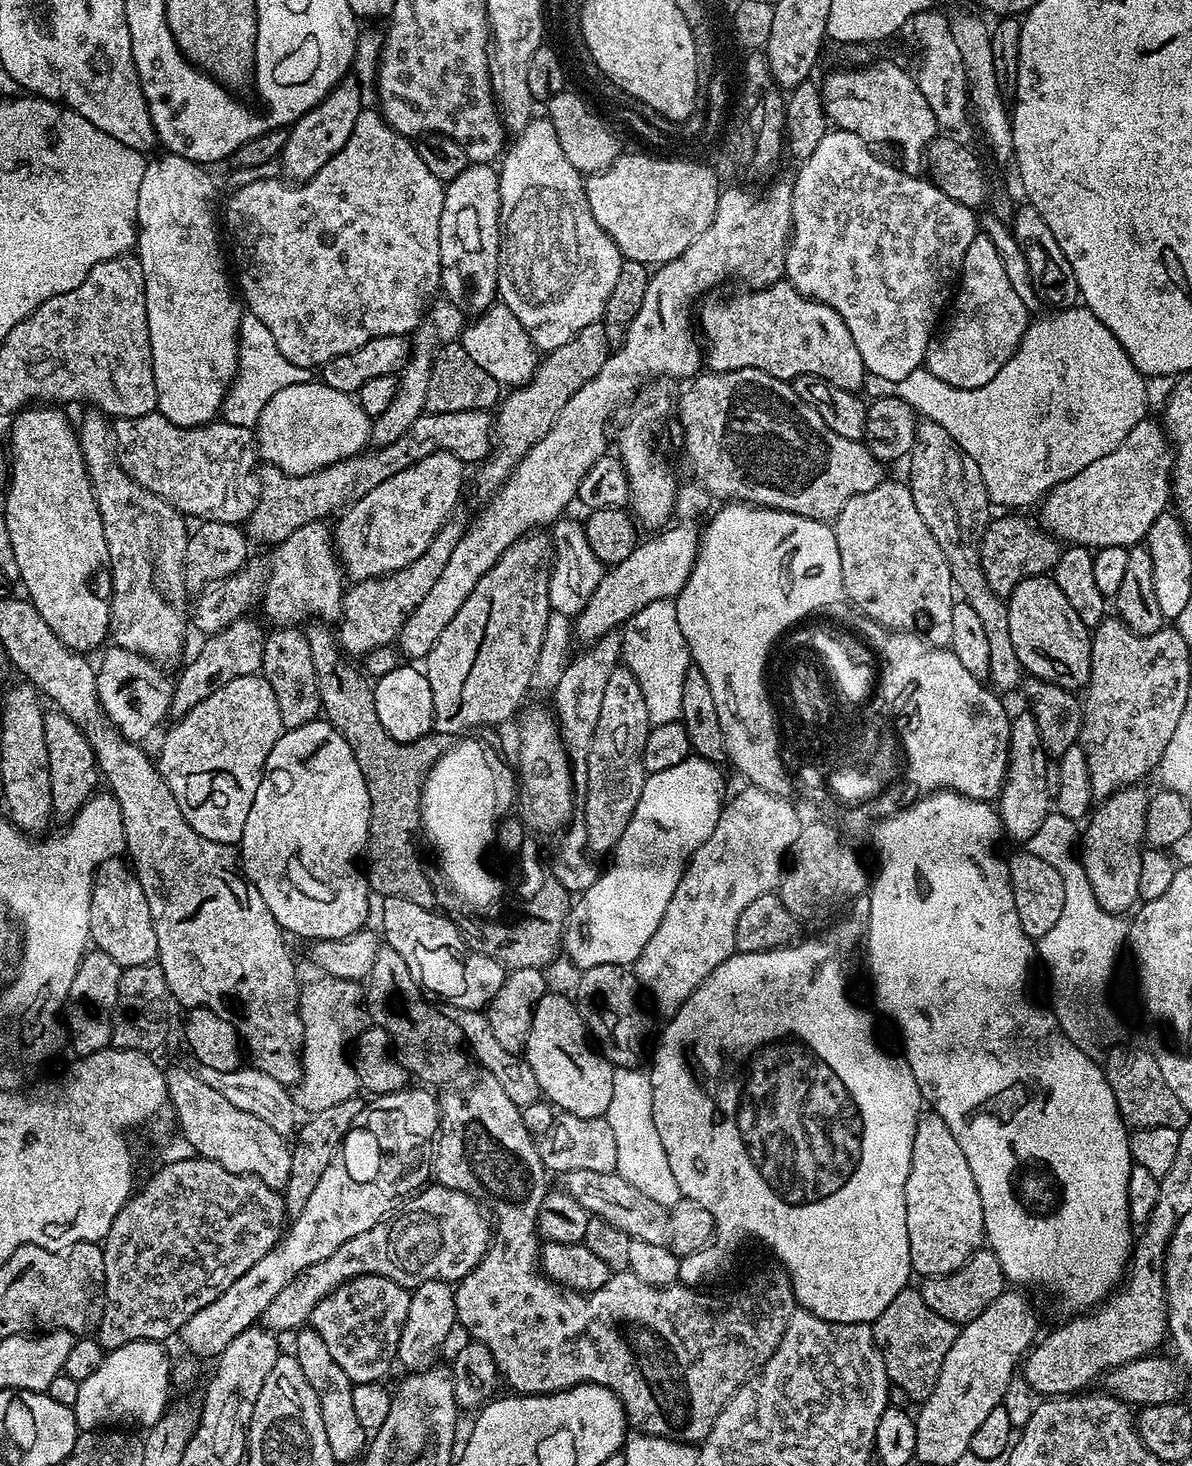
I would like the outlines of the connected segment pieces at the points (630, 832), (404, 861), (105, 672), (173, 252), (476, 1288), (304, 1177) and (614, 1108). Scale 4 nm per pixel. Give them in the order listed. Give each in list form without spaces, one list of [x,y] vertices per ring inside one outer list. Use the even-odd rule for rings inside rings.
[[[691,754],[678,764],[662,771],[649,773],[645,780],[642,796],[634,814],[624,830],[612,854],[612,866],[597,877],[595,883],[584,894],[586,910],[584,912],[584,930],[567,927],[561,937],[561,947],[567,956],[578,966],[579,971],[592,969],[596,965],[635,963],[646,942],[657,930],[665,916],[666,906],[677,889],[678,882],[684,876],[691,856],[696,853],[717,826],[726,800],[726,780],[723,769],[708,759]]]
[[[324,628],[307,629],[310,642],[310,658],[314,658],[314,666],[318,674],[318,686],[320,687],[320,702],[323,715],[328,723],[336,727],[337,732],[350,742],[350,750],[358,758],[358,766],[366,778],[367,793],[370,794],[370,826],[368,827],[368,846],[366,849],[366,875],[369,889],[378,894],[377,897],[398,897],[400,892],[424,892],[420,884],[426,884],[426,876],[422,866],[422,854],[419,853],[414,842],[414,830],[419,825],[418,795],[422,786],[424,773],[440,756],[441,752],[452,747],[454,738],[448,734],[428,733],[412,743],[400,743],[396,748],[396,740],[386,734],[386,726],[378,722],[378,709],[374,706],[374,687],[356,668],[351,668],[346,661],[340,660],[342,649],[337,637],[332,636]]]
[[[115,646],[104,656],[104,661],[98,664],[96,674],[96,694],[99,707],[104,707],[113,729],[126,740],[144,742],[144,739],[159,726],[172,711],[172,691],[174,680],[170,675],[159,672],[153,661],[145,656],[128,652]]]
[[[164,154],[161,160],[156,160],[144,169],[142,186],[138,190],[138,206],[136,207],[136,226],[138,229],[138,259],[144,271],[144,297],[148,311],[148,329],[150,330],[150,350],[152,351],[152,365],[154,366],[154,386],[156,387],[156,406],[160,415],[165,416],[179,428],[199,428],[217,419],[221,411],[225,396],[236,375],[238,357],[240,354],[240,321],[242,308],[232,297],[234,284],[224,273],[224,260],[220,257],[220,240],[216,237],[216,216],[212,213],[212,180],[207,176],[205,169],[194,160],[187,160],[181,156]]]
[[[481,1076],[472,1086],[448,1088],[439,1093],[440,1127],[434,1141],[434,1176],[445,1188],[469,1194],[485,1192],[496,1200],[509,1200],[512,1205],[500,1216],[500,1237],[497,1240],[495,1237],[479,1264],[455,1285],[459,1327],[464,1327],[473,1341],[487,1346],[503,1383],[505,1380],[513,1393],[538,1396],[581,1382],[611,1385],[618,1390],[625,1409],[636,1411],[633,1416],[631,1413],[631,1423],[632,1420],[642,1423],[644,1416],[640,1412],[645,1412],[656,1427],[653,1429],[663,1429],[660,1427],[665,1420],[677,1437],[703,1442],[728,1399],[772,1357],[798,1306],[790,1306],[792,1312],[690,1312],[694,1294],[701,1291],[699,1287],[683,1282],[656,1287],[629,1270],[619,1273],[620,1292],[601,1290],[584,1295],[562,1290],[536,1265],[542,1240],[534,1231],[533,1220],[546,1195],[543,1188],[546,1169],[540,1161],[537,1141],[526,1130],[521,1109],[506,1098],[506,1090],[496,1084],[494,1077]]]
[[[351,1098],[338,1102],[337,1105],[327,1106],[326,1109],[316,1110],[305,1124],[303,1121],[299,1125],[294,1136],[294,1143],[291,1145],[290,1178],[288,1179],[288,1185],[282,1190],[282,1196],[284,1196],[285,1202],[288,1203],[289,1217],[295,1218],[298,1214],[302,1214],[310,1194],[314,1194],[314,1186],[318,1186],[318,1182],[325,1179],[327,1172],[324,1171],[327,1170],[332,1155],[335,1152],[337,1155],[338,1149],[343,1145],[344,1135],[353,1128],[354,1122],[361,1119],[366,1104],[358,1099]]]
[[[643,1067],[615,1069],[614,1094],[610,1097],[606,1119],[618,1145],[618,1175],[626,1178],[630,1186],[642,1190],[646,1198],[654,1198],[663,1208],[672,1208],[682,1199],[680,1187],[674,1182],[674,1170],[670,1170],[662,1138],[658,1138],[658,1126],[654,1126],[652,1077]]]

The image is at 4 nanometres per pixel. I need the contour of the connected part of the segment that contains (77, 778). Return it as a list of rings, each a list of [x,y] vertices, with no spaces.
[[[66,716],[45,719],[44,737],[48,751],[48,769],[50,770],[50,794],[52,811],[58,817],[71,818],[80,811],[97,791],[98,761],[93,741],[88,741],[74,721]]]

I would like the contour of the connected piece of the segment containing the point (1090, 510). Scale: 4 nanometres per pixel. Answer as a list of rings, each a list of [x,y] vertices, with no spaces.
[[[1151,418],[1140,420],[1138,426],[1130,430],[1128,437],[1113,452],[1106,454],[1106,458],[1090,462],[1086,470],[1078,470],[1074,478],[1068,478],[1043,497],[1044,509],[1040,512],[1039,523],[1053,537],[1076,546],[1087,546],[1092,550],[1106,546],[1122,546],[1129,549],[1139,545],[1147,537],[1150,526],[1154,526],[1158,517],[1169,511],[1172,500],[1170,473],[1173,463],[1174,453],[1163,427],[1157,421],[1155,424]]]

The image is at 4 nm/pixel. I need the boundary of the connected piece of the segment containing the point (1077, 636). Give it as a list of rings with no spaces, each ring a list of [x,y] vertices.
[[[1051,575],[1028,576],[1006,597],[1008,605],[1008,617],[1010,618],[1010,642],[1014,642],[1016,652],[1022,658],[1028,656],[1041,656],[1044,660],[1025,659],[1022,664],[1023,671],[1032,675],[1032,678],[1039,678],[1044,682],[1059,684],[1062,688],[1069,690],[1083,689],[1092,678],[1092,636],[1090,629],[1084,625],[1074,614],[1066,594],[1058,590],[1055,579]]]

